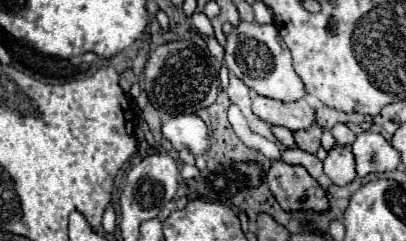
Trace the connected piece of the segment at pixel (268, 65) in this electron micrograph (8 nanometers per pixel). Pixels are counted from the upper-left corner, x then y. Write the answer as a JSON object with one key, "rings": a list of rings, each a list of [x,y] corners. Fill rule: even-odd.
{"rings":[[[240,21],[240,25],[232,27],[232,31],[224,37],[226,37],[224,65],[240,81],[244,81],[246,87],[254,89],[258,95],[278,99],[278,101],[298,101],[306,95],[302,79],[292,69],[292,55],[288,47],[284,47],[284,41],[280,39],[278,29],[274,25]]]}

